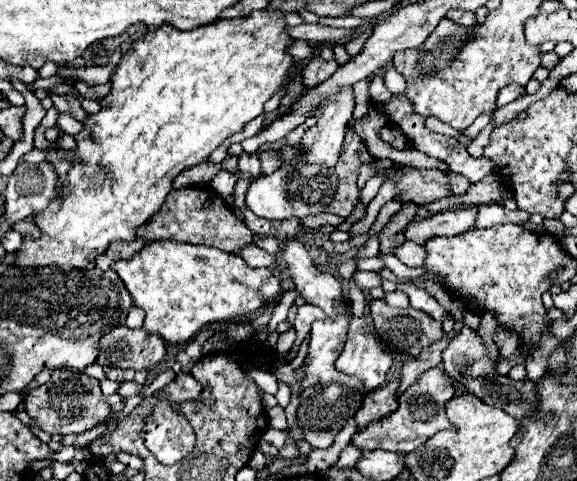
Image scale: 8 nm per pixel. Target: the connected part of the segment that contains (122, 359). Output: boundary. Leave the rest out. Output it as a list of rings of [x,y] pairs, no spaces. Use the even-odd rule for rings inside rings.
[[[117,326],[101,336],[97,350],[99,366],[151,370],[165,356],[165,340],[145,332],[143,328],[131,330],[127,326]]]

